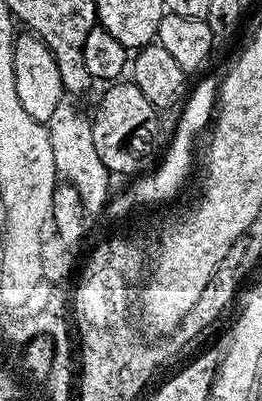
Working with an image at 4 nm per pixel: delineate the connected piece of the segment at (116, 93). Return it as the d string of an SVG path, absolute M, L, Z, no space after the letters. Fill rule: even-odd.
M113 82L101 96L97 109L91 112L96 153L111 174L117 172L126 178L134 178L150 171L158 155L157 133L158 109L143 98L143 90L132 82ZM153 155L154 158L153 158Z

